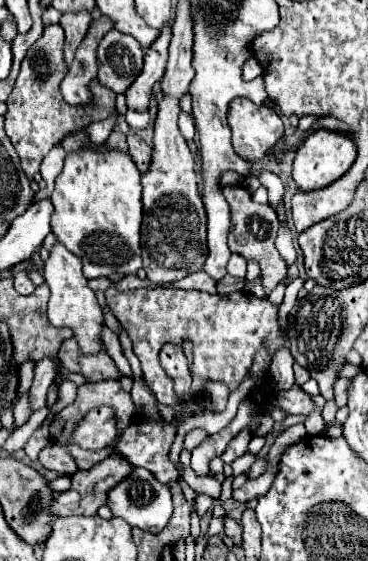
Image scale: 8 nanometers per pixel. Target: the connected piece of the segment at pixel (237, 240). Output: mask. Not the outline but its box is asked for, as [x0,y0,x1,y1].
[223,187,285,293]

